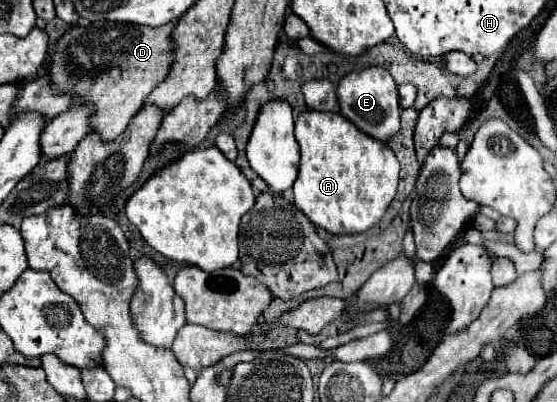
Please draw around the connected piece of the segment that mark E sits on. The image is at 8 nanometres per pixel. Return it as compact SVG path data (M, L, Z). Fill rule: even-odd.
M365 68L361 72L347 74L337 86L337 98L341 104L341 114L349 118L349 122L353 122L367 136L387 144L393 136L399 134L401 130L399 94L397 94L397 84L393 82L387 70Z

